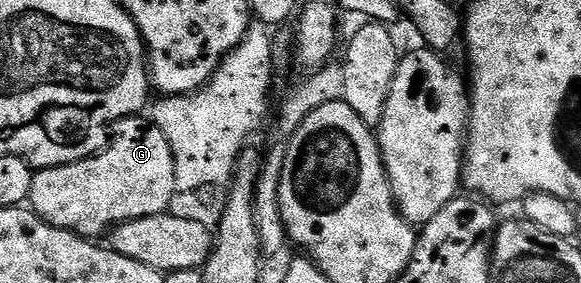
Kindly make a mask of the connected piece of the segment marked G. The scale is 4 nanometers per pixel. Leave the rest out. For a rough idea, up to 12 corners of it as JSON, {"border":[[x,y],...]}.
{"border":[[142,115],[88,160],[41,168],[29,207],[99,238],[161,216],[173,150]]}

